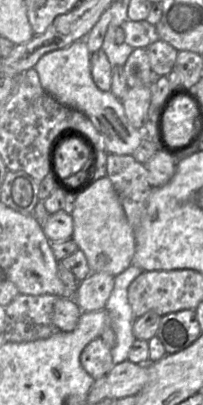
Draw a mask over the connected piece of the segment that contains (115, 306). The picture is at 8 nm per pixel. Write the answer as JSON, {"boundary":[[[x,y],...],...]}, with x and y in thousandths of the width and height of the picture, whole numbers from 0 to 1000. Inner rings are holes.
{"boundary":[[[640,654],[567,681],[557,716],[512,760],[532,775],[537,805],[571,827],[571,852],[547,862],[562,901],[631,889],[635,867],[665,842],[655,798],[670,783],[631,743],[631,709],[700,672],[685,659]]]}

